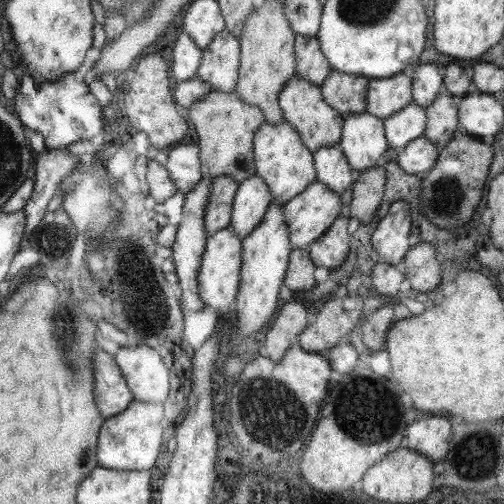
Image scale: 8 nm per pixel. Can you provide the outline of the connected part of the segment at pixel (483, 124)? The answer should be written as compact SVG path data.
M472 89L460 98L459 126L469 136L493 136L503 124L503 108L491 94Z

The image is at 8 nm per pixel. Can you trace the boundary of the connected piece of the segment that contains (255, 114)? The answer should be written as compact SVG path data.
M212 90L188 108L189 122L196 131L199 164L205 166L211 179L229 176L238 184L256 174L254 162L254 134L265 122L261 108L247 104L235 92Z

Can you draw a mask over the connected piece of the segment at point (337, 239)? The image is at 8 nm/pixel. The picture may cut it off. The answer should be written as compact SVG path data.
M340 215L334 223L326 228L323 235L311 243L306 250L310 259L315 262L315 266L322 266L332 273L338 266L343 264L347 252L349 252L349 234L347 234L347 218Z

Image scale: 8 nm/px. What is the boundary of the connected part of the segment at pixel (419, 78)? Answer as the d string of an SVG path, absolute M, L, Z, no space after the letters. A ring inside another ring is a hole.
M421 63L413 71L413 99L421 108L427 108L443 88L442 76L431 63Z

